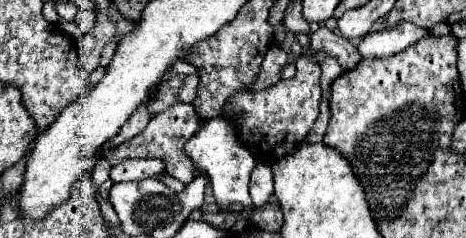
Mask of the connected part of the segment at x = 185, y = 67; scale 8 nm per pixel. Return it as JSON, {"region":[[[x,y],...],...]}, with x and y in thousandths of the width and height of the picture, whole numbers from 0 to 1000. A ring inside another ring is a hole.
{"region":[[[380,256],[371,273],[371,290],[363,298],[363,324],[371,315],[427,315],[427,290],[414,282],[414,265],[401,265],[401,256]]]}

